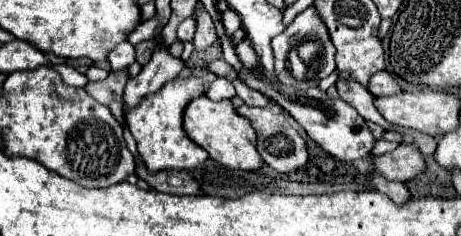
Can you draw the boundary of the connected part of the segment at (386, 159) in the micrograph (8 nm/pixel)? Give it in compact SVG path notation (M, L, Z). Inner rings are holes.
M399 145L395 151L373 157L371 173L379 173L385 179L393 181L409 181L425 169L423 155L415 145Z

